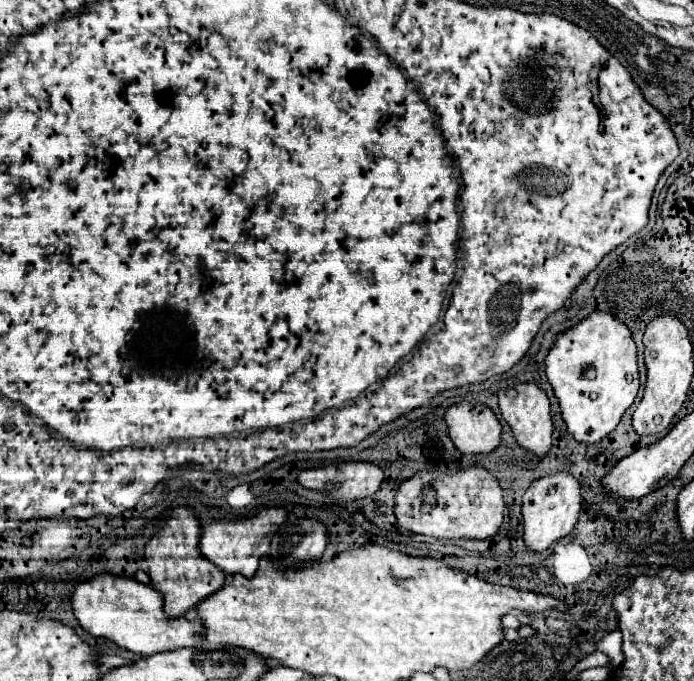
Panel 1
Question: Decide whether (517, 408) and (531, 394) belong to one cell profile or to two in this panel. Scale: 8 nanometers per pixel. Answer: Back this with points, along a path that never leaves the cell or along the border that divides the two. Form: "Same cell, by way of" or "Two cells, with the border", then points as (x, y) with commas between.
Same cell, by way of (519, 399)

